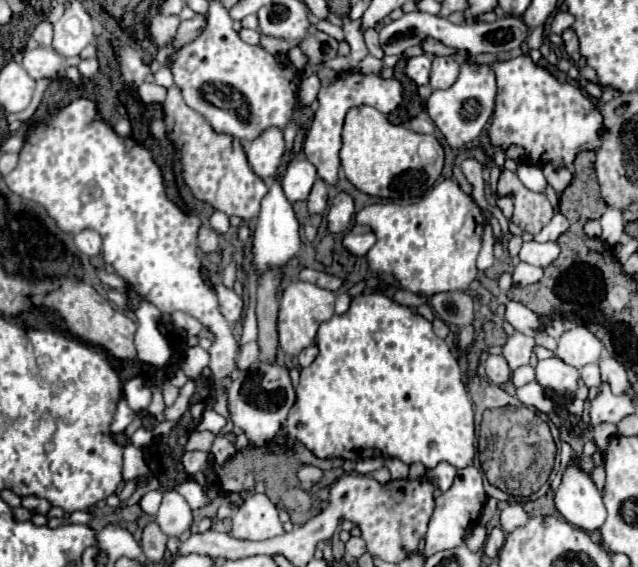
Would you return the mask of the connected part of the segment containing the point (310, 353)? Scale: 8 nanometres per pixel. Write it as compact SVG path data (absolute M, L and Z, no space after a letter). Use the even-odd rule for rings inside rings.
M311 345L311 347L307 347L307 349L303 349L301 353L299 353L299 365L301 367L309 367L313 361L315 361L315 357L317 357L317 353L319 353L319 349L317 349L317 345Z

